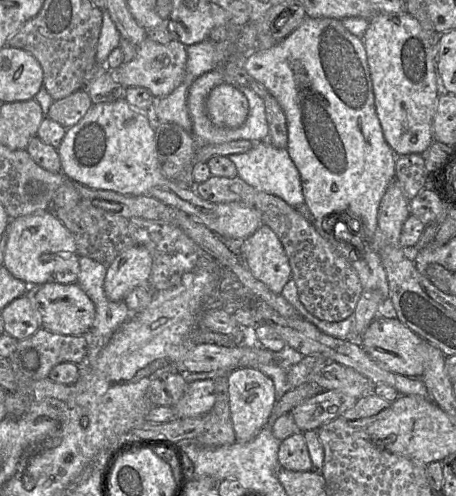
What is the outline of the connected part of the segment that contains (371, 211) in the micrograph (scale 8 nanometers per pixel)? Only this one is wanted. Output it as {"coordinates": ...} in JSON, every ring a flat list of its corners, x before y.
{"coordinates":[[306,17,303,22,288,37,278,42,275,46,266,50,256,50,243,61,243,68,257,82,262,84,272,94,281,108,283,109,288,127,288,153,297,167,301,182,305,203,315,219,313,224,322,237,325,238,325,230,321,222,327,216,336,213,345,213,354,216,351,222,358,226,358,220,361,221,361,227,364,229,367,239,373,239,378,228,378,212,381,200,386,192,388,185,395,180,396,176,396,154,384,138,382,127,376,113,375,99,373,94,373,85,370,76,370,70,367,63,366,51,363,40,351,34,342,24,341,20,333,18,311,18]]}

